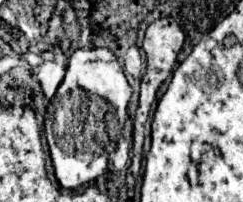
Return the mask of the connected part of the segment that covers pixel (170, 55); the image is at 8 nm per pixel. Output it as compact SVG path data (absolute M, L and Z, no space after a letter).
M159 18L153 24L149 24L147 32L145 32L145 40L143 40L143 50L147 56L147 72L143 76L141 82L141 98L139 98L139 108L137 108L137 116L135 116L135 132L133 132L133 158L131 158L131 166L129 166L129 176L139 176L141 174L141 152L143 152L143 124L149 118L151 112L151 102L155 102L155 94L159 90L159 86L165 82L165 78L171 74L173 64L177 60L177 54L183 46L185 34L179 28L179 24L173 18Z

